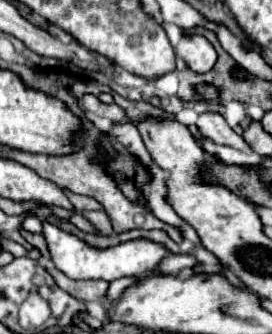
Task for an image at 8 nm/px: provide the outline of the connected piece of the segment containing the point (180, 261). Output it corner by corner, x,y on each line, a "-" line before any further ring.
172,255
172,259
164,259
156,271
172,271
172,275
180,273
186,267
194,267
198,261
192,255

